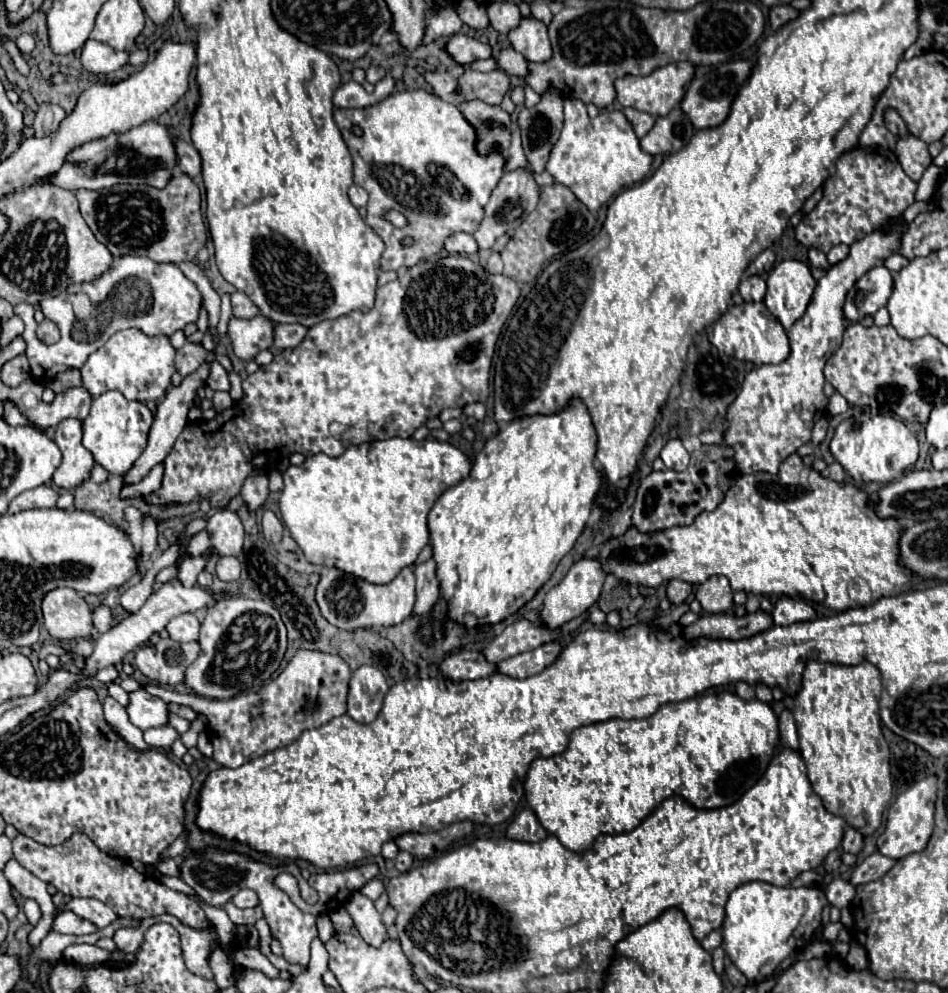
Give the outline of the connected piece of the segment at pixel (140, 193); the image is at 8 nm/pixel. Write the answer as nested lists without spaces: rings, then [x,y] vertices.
[[[188,175],[172,177],[166,189],[154,189],[146,185],[114,185],[110,189],[76,191],[80,211],[88,227],[92,229],[94,237],[106,245],[106,249],[114,255],[146,255],[158,263],[180,263],[180,261],[194,261],[198,249],[206,243],[206,227],[200,213],[200,189]]]

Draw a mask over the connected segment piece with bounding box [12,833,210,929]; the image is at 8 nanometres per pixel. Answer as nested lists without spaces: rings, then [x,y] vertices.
[[[76,833],[64,845],[54,845],[54,847],[44,847],[24,835],[18,835],[12,841],[12,845],[14,845],[14,859],[30,873],[34,873],[38,879],[52,883],[62,895],[96,897],[104,901],[120,917],[142,920],[162,913],[170,913],[178,917],[182,923],[186,923],[188,927],[202,929],[206,927],[206,923],[210,923],[196,901],[188,899],[184,893],[168,889],[166,885],[150,877],[146,879],[142,873],[138,873],[132,867],[130,861],[122,861],[118,857],[106,855],[82,833]]]

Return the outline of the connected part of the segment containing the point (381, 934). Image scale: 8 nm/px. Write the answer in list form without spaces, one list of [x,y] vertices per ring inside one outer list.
[[[356,891],[354,895],[350,895],[350,899],[346,901],[346,909],[354,919],[358,933],[368,945],[380,947],[388,939],[388,929],[382,923],[382,915],[376,911],[374,903],[362,893]]]

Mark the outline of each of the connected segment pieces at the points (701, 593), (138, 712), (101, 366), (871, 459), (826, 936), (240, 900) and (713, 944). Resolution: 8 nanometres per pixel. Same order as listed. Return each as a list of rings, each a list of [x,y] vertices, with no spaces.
[[[714,575],[706,583],[698,585],[696,599],[708,613],[724,613],[734,605],[730,583],[726,577],[720,575]]]
[[[144,687],[130,693],[130,705],[126,707],[126,711],[130,721],[142,731],[150,727],[164,727],[170,719],[168,703],[150,695]]]
[[[138,329],[118,331],[82,365],[82,387],[92,397],[98,397],[110,389],[118,389],[126,399],[160,401],[170,385],[170,377],[176,371],[174,355],[176,351],[168,337],[148,337]]]
[[[864,413],[861,419],[844,419],[830,441],[830,451],[836,461],[858,483],[890,483],[900,479],[902,473],[916,463],[919,445],[912,431],[900,419],[892,415]]]
[[[840,922],[828,923],[828,925],[822,929],[822,939],[828,941],[828,943],[832,943],[832,941],[838,937],[838,933],[842,931],[843,927]]]
[[[242,889],[232,897],[232,903],[240,909],[248,909],[248,907],[256,907],[258,905],[258,895],[250,889]]]
[[[720,930],[712,931],[701,941],[701,946],[709,952],[721,946],[721,944],[722,935]]]

